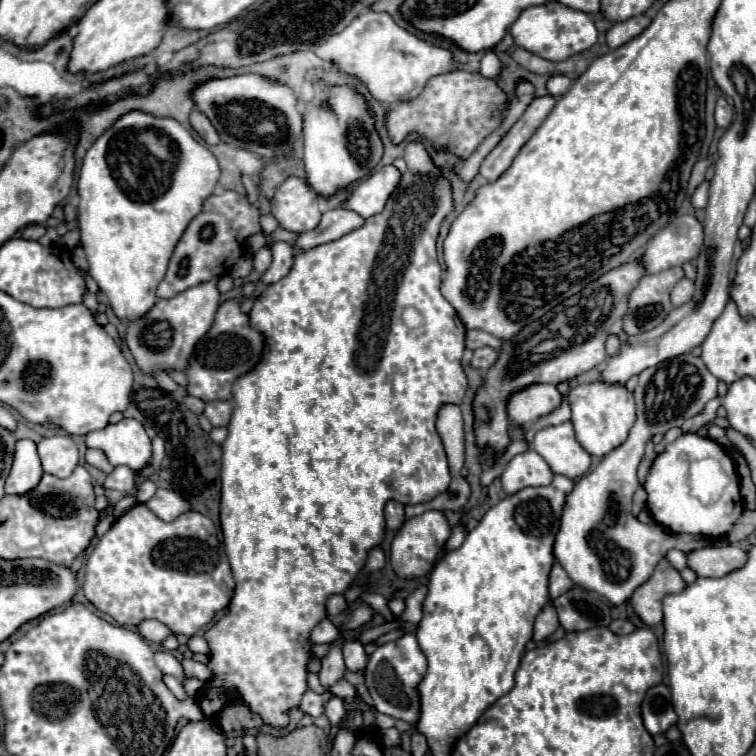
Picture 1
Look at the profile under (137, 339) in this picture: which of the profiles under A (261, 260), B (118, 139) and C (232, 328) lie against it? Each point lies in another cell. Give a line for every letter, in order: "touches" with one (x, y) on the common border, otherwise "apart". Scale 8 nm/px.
A: apart
B: touches (144, 315)
C: touches (202, 337)

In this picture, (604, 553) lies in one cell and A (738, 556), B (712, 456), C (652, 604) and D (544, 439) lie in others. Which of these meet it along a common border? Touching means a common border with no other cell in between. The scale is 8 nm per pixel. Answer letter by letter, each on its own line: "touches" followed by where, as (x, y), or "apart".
A: touches (699, 548)
B: touches (681, 533)
C: touches (647, 578)
D: touches (583, 475)

